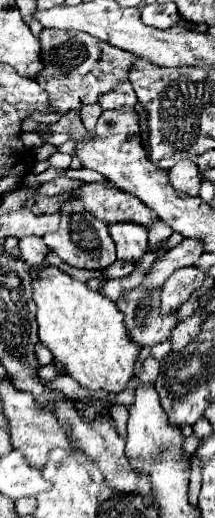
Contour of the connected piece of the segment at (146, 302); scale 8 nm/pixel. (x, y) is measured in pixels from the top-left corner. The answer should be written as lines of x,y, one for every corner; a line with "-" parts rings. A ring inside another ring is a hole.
136,287
124,293
116,305
124,311
124,325
128,329
130,339
144,347
152,347
166,337
170,337
172,327
176,325
176,313
160,317
160,297
158,291
150,293
142,287

